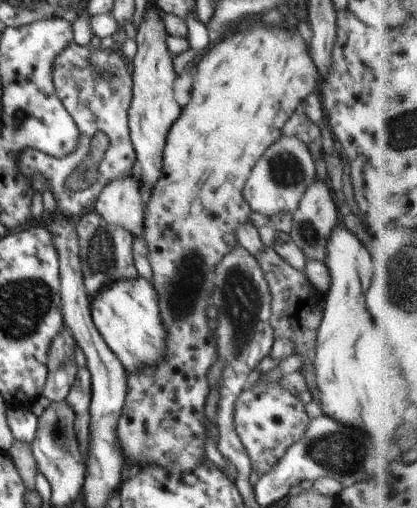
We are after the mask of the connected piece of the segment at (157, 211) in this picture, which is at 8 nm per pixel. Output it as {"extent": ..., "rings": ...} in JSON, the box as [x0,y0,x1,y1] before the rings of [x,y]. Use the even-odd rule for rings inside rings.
{"extent":[116,27,318,473],"rings":[[[254,27],[250,31],[234,31],[231,36],[226,37],[224,40],[220,40],[220,43],[203,52],[202,60],[196,65],[196,74],[194,75],[194,83],[192,83],[192,98],[184,109],[181,109],[182,113],[180,119],[176,121],[175,125],[172,125],[170,132],[167,136],[166,146],[163,152],[163,169],[161,171],[160,179],[154,185],[151,191],[150,201],[146,203],[146,218],[144,219],[144,239],[149,250],[148,258],[152,269],[152,281],[151,285],[154,287],[156,294],[159,298],[160,315],[162,315],[162,321],[164,321],[164,329],[168,333],[168,353],[164,353],[164,359],[160,359],[160,363],[148,367],[148,369],[139,369],[135,372],[128,373],[128,391],[126,391],[126,399],[120,419],[118,419],[118,425],[116,425],[116,435],[118,435],[118,441],[120,441],[120,447],[122,447],[122,453],[124,453],[124,460],[127,461],[127,472],[130,469],[138,469],[142,464],[158,464],[158,467],[164,467],[171,473],[185,473],[192,472],[192,469],[196,469],[200,462],[205,461],[204,445],[206,445],[206,413],[204,411],[204,405],[206,405],[206,397],[211,391],[210,385],[208,385],[208,371],[212,367],[212,363],[218,360],[218,353],[216,353],[216,341],[214,341],[214,335],[208,327],[208,307],[212,304],[212,293],[214,293],[214,269],[216,269],[216,263],[220,261],[236,242],[236,229],[240,225],[248,222],[250,219],[251,208],[243,197],[243,188],[246,184],[246,179],[252,171],[252,167],[256,165],[256,161],[262,157],[262,153],[268,149],[268,145],[272,145],[274,141],[278,141],[282,136],[282,127],[284,123],[292,117],[292,113],[297,112],[298,106],[302,105],[304,99],[312,93],[318,92],[318,73],[316,73],[316,67],[314,67],[314,61],[312,61],[309,55],[309,48],[306,45],[301,35],[298,35],[296,31],[290,33],[290,31],[284,31],[284,29],[278,29],[278,27]]]}

